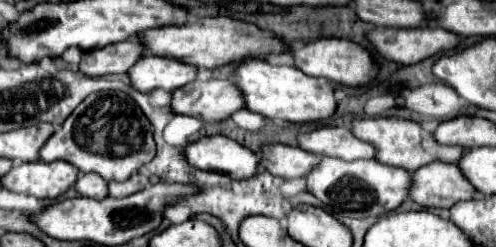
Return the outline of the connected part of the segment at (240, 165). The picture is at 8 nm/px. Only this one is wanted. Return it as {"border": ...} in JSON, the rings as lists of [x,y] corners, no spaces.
{"border":[[[205,136],[189,142],[183,156],[193,168],[223,172],[235,180],[249,178],[259,170],[257,154],[225,136]]]}

